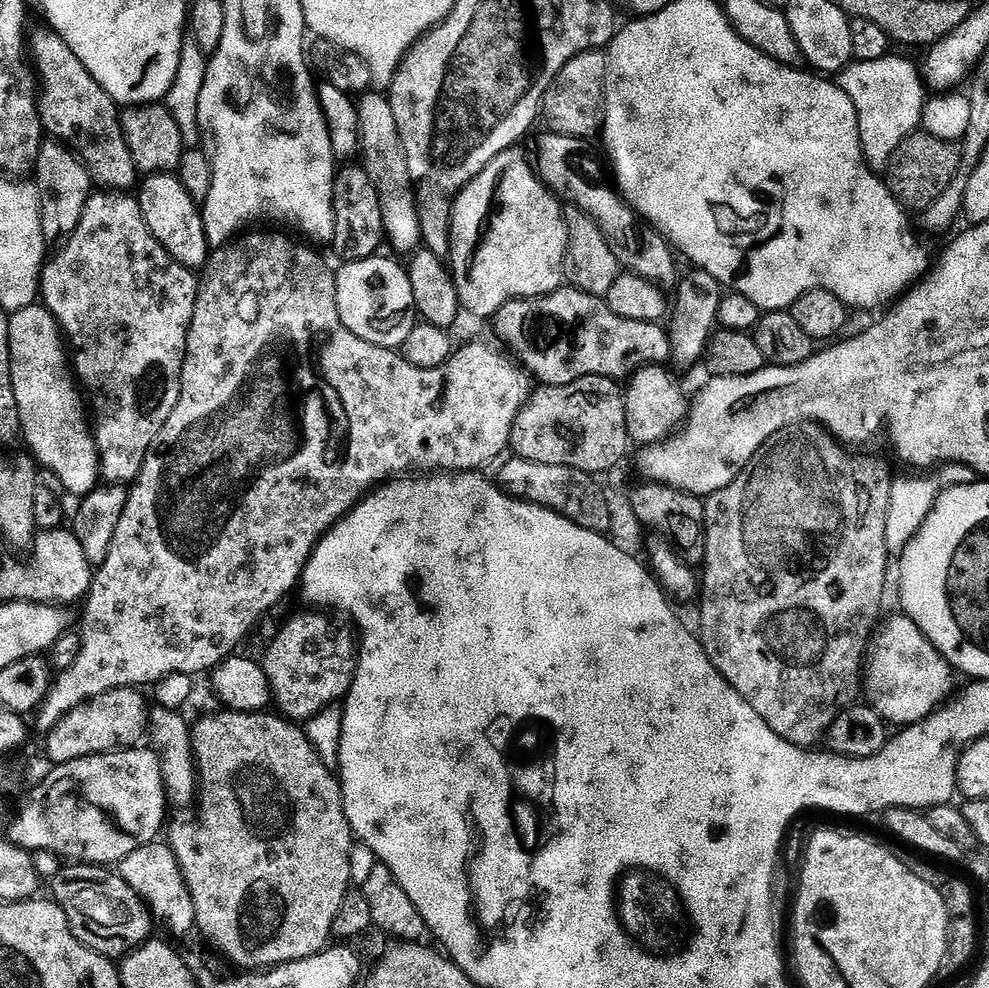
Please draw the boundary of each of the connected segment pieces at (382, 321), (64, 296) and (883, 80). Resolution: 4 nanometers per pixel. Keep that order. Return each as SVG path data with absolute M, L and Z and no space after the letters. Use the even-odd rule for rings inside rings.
M384 254L367 256L364 260L353 260L343 265L345 268L340 273L335 273L334 287L336 289L336 310L343 322L358 338L362 338L371 344L377 344L383 348L399 349L407 334L414 325L414 294L412 283L408 277L405 265L395 264L387 260Z
M116 190L96 191L93 191L85 199L84 208L81 210L79 219L63 241L65 244L53 256L51 253L47 257L46 263L41 267L40 283L38 285L39 299L42 301L43 307L52 313L53 319L56 320L58 328L66 337L68 344L74 340L112 340L112 368L116 368L116 364L120 364L120 368L124 368L124 372L132 372L132 376L140 376L140 364L148 364L148 374L145 379L152 380L152 400L156 400L156 408L170 408L174 410L174 406L180 397L180 375L184 365L188 326L192 323L192 315L196 309L196 301L198 299L197 273L182 262L175 260L161 246L158 238L154 238L154 234L146 226L144 215L140 212L139 203L133 197L131 200L128 194L121 194Z
M889 54L882 59L853 61L839 73L838 83L856 108L857 122L864 122L868 128L868 146L882 146L886 128L888 132L900 128L900 136L908 136L921 125L926 86L919 67L908 59Z

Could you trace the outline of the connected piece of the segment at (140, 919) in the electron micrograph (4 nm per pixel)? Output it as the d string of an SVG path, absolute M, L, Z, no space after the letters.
M83 862L64 867L68 868L62 869L52 880L51 895L66 914L78 942L93 948L101 956L124 958L153 935L154 920L144 900L119 874L107 867Z

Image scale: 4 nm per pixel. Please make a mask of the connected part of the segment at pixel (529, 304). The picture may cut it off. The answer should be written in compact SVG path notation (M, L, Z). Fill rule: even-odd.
M561 286L549 296L512 300L496 313L494 323L501 336L512 346L511 351L519 357L523 367L541 385L565 384L583 376L605 376L617 382L624 382L637 370L647 368L650 364L667 365L672 355L670 332L663 323L634 322L622 318L611 312L601 297L591 296L571 286Z

